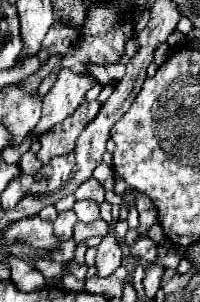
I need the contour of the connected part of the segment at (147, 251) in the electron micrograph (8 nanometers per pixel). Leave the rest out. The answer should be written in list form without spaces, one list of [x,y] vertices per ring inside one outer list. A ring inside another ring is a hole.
[[[140,236],[132,246],[130,246],[132,256],[136,258],[144,258],[146,262],[154,262],[158,258],[158,242],[154,242],[152,238]]]

